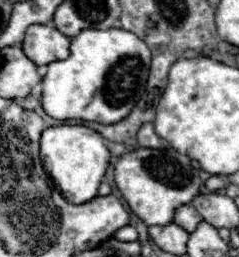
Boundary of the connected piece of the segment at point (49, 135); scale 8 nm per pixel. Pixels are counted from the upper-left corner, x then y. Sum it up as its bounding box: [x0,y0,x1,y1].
[41,125,111,203]

